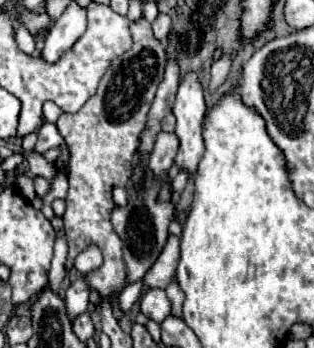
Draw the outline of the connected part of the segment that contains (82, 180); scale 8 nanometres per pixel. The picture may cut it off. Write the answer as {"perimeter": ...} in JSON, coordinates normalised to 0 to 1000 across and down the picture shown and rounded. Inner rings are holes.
{"perimeter":[[[449,52],[417,69],[424,138],[385,167],[360,172],[341,213],[322,224],[315,259],[290,276],[271,305],[239,328],[194,328],[182,374],[220,425],[220,557],[207,569],[213,603],[201,615],[207,678],[220,730],[207,759],[232,759],[232,741],[271,718],[271,707],[309,701],[322,713],[328,759],[312,810],[290,810],[290,830],[309,833],[328,856],[354,851],[360,897],[385,914],[373,856],[360,851],[398,822],[398,759],[385,747],[385,690],[360,667],[347,615],[360,603],[360,534],[404,534],[424,500],[430,437],[443,425],[443,391],[462,374],[468,322],[494,282],[494,259],[519,224],[525,138],[487,103],[481,69]]]}

